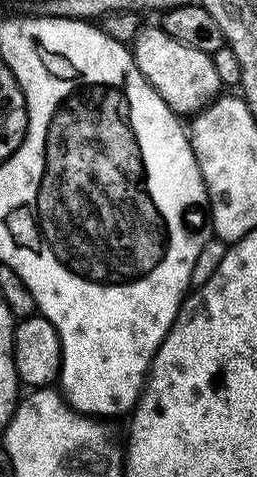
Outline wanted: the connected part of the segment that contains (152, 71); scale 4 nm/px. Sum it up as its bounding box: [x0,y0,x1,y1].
[133,26,221,114]

